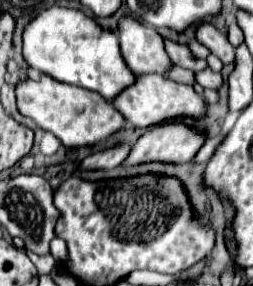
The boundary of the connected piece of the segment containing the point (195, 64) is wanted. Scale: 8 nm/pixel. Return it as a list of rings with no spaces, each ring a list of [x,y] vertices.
[[[164,39],[164,47],[166,47],[166,51],[170,55],[170,61],[174,65],[180,65],[180,67],[190,69],[190,71],[202,71],[202,69],[206,69],[206,61],[194,57],[186,45],[176,43],[172,39]]]

